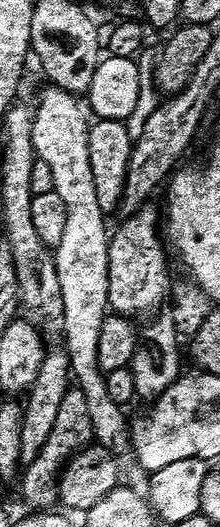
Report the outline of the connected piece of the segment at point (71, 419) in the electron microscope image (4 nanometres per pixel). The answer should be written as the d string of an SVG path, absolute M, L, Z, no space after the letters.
M69 386L63 394L63 402L59 402L59 411L56 412L55 422L51 425L51 434L47 434L47 442L43 442L37 457L30 464L24 465L19 476L21 496L30 504L30 509L49 510L58 503L57 478L61 469L80 448L93 439L91 410L87 407L87 398L81 388Z

